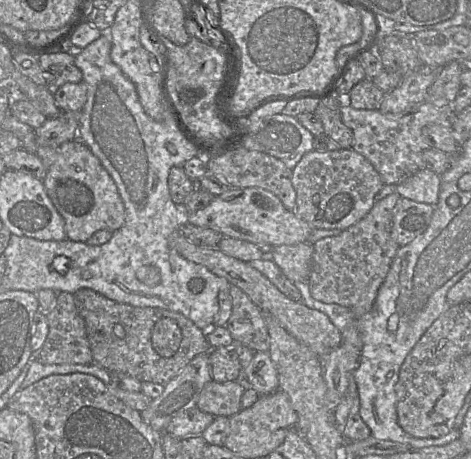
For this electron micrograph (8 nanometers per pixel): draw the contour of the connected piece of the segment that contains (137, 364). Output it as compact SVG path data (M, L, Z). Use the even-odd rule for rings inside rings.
M89 288L80 289L73 295L86 325L93 362L108 372L124 373L140 382L165 385L194 357L213 349L206 331L181 313L119 303Z

